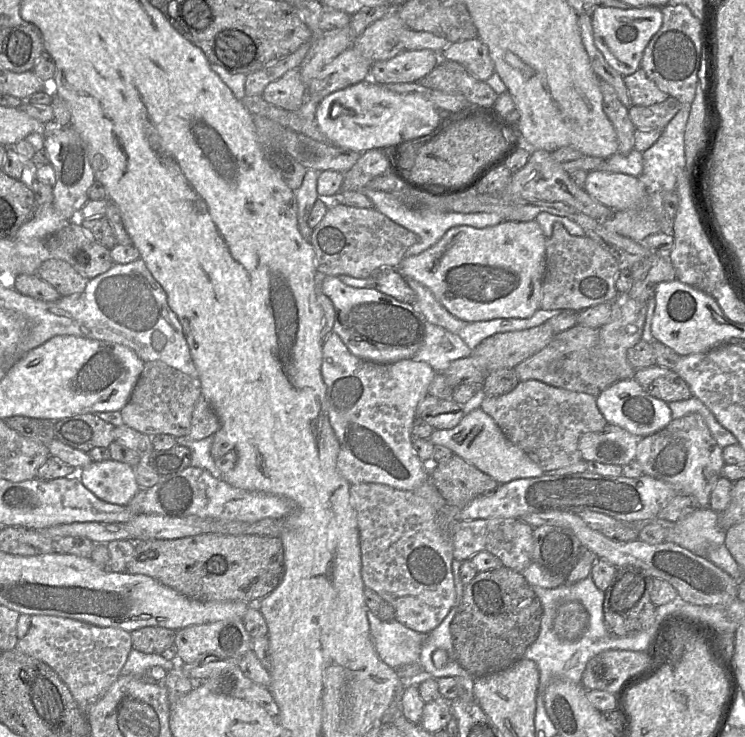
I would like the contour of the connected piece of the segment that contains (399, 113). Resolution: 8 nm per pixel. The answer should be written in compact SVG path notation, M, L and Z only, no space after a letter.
M368 78L323 98L315 118L330 144L363 153L370 149L398 147L410 139L429 134L441 119L441 112L420 93L396 93Z

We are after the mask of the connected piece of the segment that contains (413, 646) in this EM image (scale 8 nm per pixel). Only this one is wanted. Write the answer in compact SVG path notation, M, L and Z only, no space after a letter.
M369 610L367 619L371 640L384 663L393 669L398 669L419 662L427 634L416 632L395 619L382 621Z

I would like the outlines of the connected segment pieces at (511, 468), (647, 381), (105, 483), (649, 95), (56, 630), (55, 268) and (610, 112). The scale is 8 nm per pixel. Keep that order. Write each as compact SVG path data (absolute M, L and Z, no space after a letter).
M480 408L465 414L452 429L435 429L429 440L434 445L449 448L453 454L486 473L500 485L516 479L540 477L544 473L523 450L506 438L494 419Z
M660 366L636 369L633 379L643 390L666 403L692 397L688 384L673 370Z
M113 459L92 461L77 474L88 490L108 503L128 505L139 490L134 467Z
M640 67L631 75L624 76L624 84L627 88L632 105L651 106L665 101L669 95L662 91L645 71Z
M32 615L30 628L29 628L27 634L18 641L16 649L18 651L20 651L21 653L24 653L28 656L34 657L34 658L44 662L46 665L48 665L61 678L61 680L67 685L73 698L75 699L76 703L78 704L80 710L87 717L87 711L90 708L90 706L93 703L95 703L121 675L121 670L127 660L127 657L128 657L130 651L132 650L132 643L131 643L130 633L125 630L122 630L120 628L99 627L99 626L92 625L92 624L82 622L79 620L64 618L64 617L59 617L59 616Z
M47 256L43 257L37 274L53 286L61 297L82 293L90 280L80 275L67 262Z
M600 80L603 95L603 110L612 123L618 139L617 153L627 155L634 149L634 131L628 108L619 100L614 88L607 82Z

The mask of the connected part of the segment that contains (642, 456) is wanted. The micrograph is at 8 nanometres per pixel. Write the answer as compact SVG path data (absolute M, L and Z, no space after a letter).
M690 413L672 419L663 429L642 437L636 449L636 461L644 475L673 486L679 493L692 496L701 507L709 507L710 495L725 462L721 448L712 437L704 419L698 413Z

